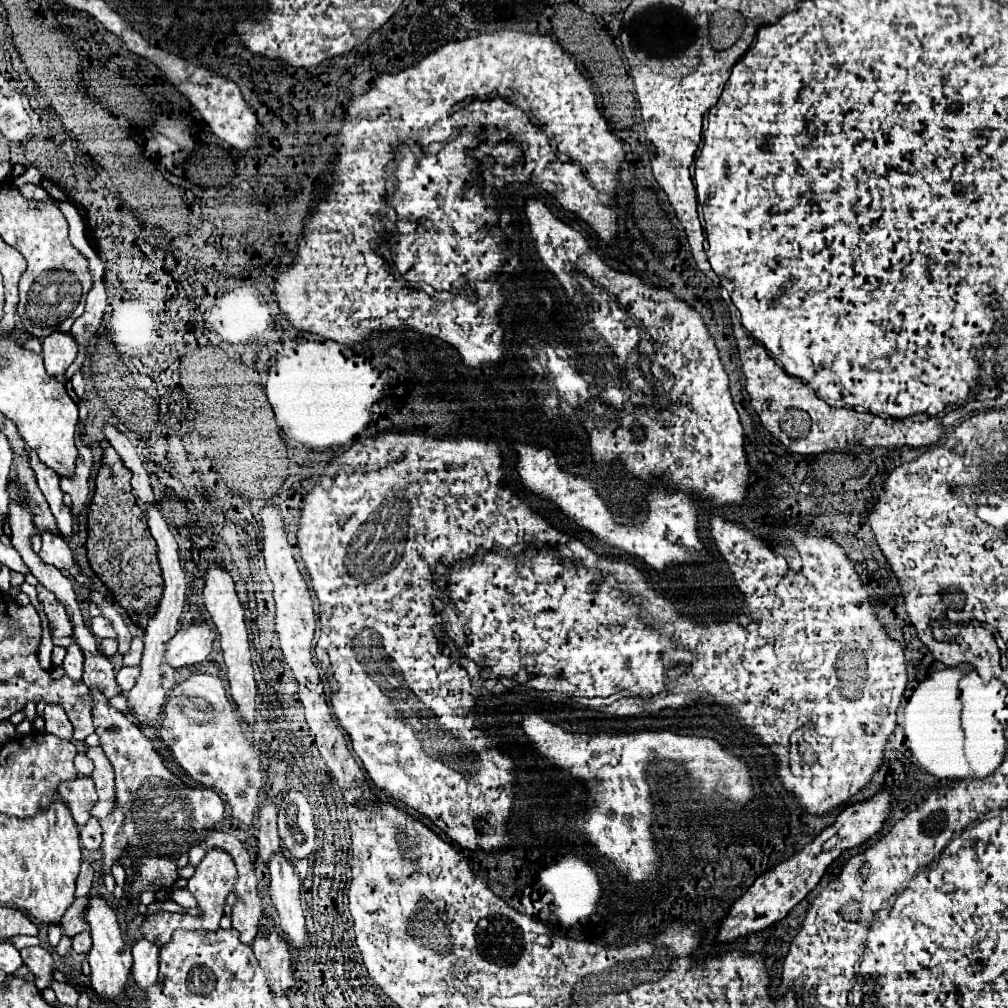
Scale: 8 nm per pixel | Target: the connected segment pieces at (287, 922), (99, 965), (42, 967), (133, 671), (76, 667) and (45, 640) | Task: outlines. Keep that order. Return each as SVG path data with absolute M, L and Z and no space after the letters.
M276 852L270 856L270 896L272 902L278 910L280 918L280 928L290 940L290 944L302 952L304 950L304 938L306 938L306 928L304 928L304 914L300 908L300 886L302 880L298 878L292 862L284 856L284 852Z
M94 888L88 894L88 904L86 904L86 912L82 914L82 920L88 922L90 936L92 936L92 948L88 952L88 962L92 968L92 976L90 976L92 988L104 998L122 996L126 990L130 968L132 968L130 946L124 944L124 940L122 940L122 932L118 928L114 910L108 906L108 902Z
M32 946L32 948L22 948L20 954L30 974L34 976L34 984L38 986L38 990L50 988L54 980L54 970L56 970L56 964L50 952L46 952L42 946Z
M124 666L116 674L116 680L118 680L118 686L122 688L122 694L128 694L134 688L138 676L140 676L140 666Z
M72 642L68 648L66 648L66 658L64 658L64 670L66 674L72 678L72 680L82 680L82 666L84 666L84 656L78 648L76 642Z
M42 634L40 648L38 648L38 650L40 650L40 652L38 652L38 658L40 658L40 666L42 666L42 668L46 668L46 670L50 670L50 668L52 668L52 660L50 660L52 648L54 648L54 644L52 644L50 634Z

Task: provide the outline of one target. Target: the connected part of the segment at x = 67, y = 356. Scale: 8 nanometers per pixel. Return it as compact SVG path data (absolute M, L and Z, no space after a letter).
M56 330L54 334L42 340L42 346L44 346L42 350L44 366L52 376L62 376L78 354L78 344L70 332Z

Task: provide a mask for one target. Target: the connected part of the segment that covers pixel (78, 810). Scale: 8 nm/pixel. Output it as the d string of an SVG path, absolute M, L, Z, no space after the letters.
M78 776L74 780L66 780L58 786L58 792L70 804L72 816L74 816L76 824L82 828L90 818L92 806L98 802L92 778L90 776Z

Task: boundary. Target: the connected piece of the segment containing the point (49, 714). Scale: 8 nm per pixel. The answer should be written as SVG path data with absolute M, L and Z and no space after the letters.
M46 704L44 720L46 720L46 732L48 734L54 734L62 740L72 740L72 724L70 724L62 706Z

